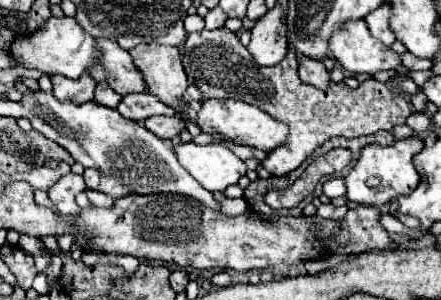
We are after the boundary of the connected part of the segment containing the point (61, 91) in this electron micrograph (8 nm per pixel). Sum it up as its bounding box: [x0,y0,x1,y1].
[52,73,96,103]

